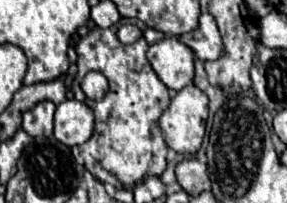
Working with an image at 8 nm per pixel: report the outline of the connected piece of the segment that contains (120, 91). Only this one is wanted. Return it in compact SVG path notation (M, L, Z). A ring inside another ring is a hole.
M122 17L112 27L108 29L94 27L78 39L76 43L78 73L72 81L72 93L78 101L84 101L94 111L96 117L96 131L92 139L80 145L80 153L86 169L98 179L102 177L100 171L114 173L122 185L134 187L138 181L146 177L146 173L160 175L166 167L166 145L162 137L156 137L154 151L152 151L152 129L154 123L158 123L160 113L168 107L170 95L168 95L168 87L158 79L158 75L152 71L146 59L146 47L148 47L146 39L140 37L132 45L122 45L118 41L116 31L122 23L134 23L142 31L146 29L142 21ZM88 71L100 71L102 75L106 75L110 83L110 91L104 95L102 101L88 101L88 97L80 89L80 77L84 77Z

